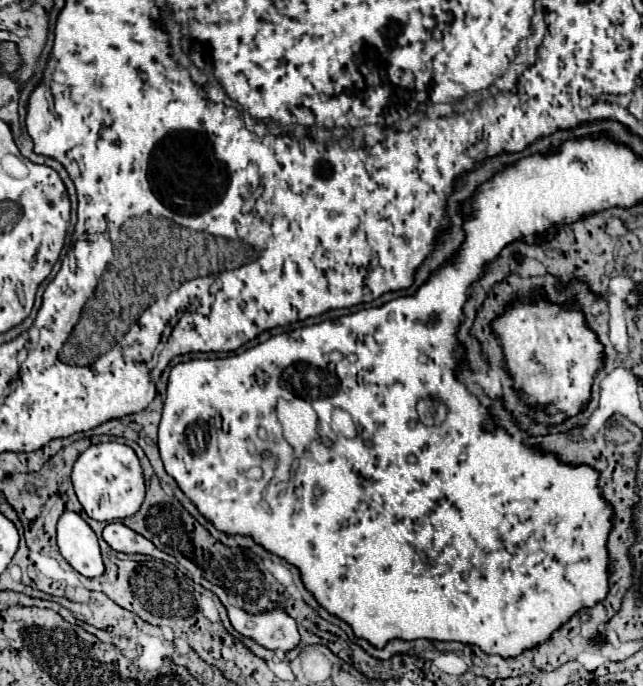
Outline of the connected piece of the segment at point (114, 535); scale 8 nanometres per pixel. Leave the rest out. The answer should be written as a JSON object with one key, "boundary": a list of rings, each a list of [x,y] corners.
{"boundary":[[[108,523],[104,533],[102,533],[104,541],[118,553],[136,553],[136,555],[148,555],[148,557],[156,557],[162,561],[168,561],[172,565],[178,565],[178,561],[172,555],[166,555],[162,551],[158,551],[146,537],[138,535],[136,531],[130,531],[126,525],[122,523]]]}

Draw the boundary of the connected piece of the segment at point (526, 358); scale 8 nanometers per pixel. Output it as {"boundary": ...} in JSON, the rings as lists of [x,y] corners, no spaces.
{"boundary":[[[538,301],[532,305],[522,305],[514,303],[504,311],[502,317],[498,317],[492,323],[494,333],[498,335],[504,357],[506,357],[506,367],[510,375],[516,381],[516,387],[526,395],[526,403],[540,403],[540,405],[554,405],[558,413],[554,417],[548,417],[544,411],[536,413],[536,419],[540,423],[552,425],[560,423],[568,415],[576,415],[580,407],[588,401],[590,397],[590,385],[596,369],[602,367],[602,345],[596,341],[596,335],[590,333],[590,329],[584,325],[584,315],[574,309],[562,309],[558,305],[550,305],[546,301]]]}

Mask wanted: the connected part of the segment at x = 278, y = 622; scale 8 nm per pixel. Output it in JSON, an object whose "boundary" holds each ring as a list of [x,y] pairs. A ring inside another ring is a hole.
{"boundary":[[[196,579],[196,583],[204,585],[206,589],[214,591],[220,597],[222,605],[228,611],[228,619],[232,627],[242,637],[248,637],[266,649],[282,651],[282,653],[288,653],[300,643],[296,621],[290,619],[284,611],[270,611],[266,615],[246,615],[244,611],[238,611],[238,607],[228,603],[228,597],[220,587],[214,587],[206,579]]]}

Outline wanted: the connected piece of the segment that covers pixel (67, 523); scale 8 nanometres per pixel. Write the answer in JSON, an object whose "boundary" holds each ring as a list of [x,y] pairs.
{"boundary":[[[66,511],[58,521],[58,547],[62,557],[84,577],[100,577],[104,563],[98,539],[90,525],[72,511]]]}

